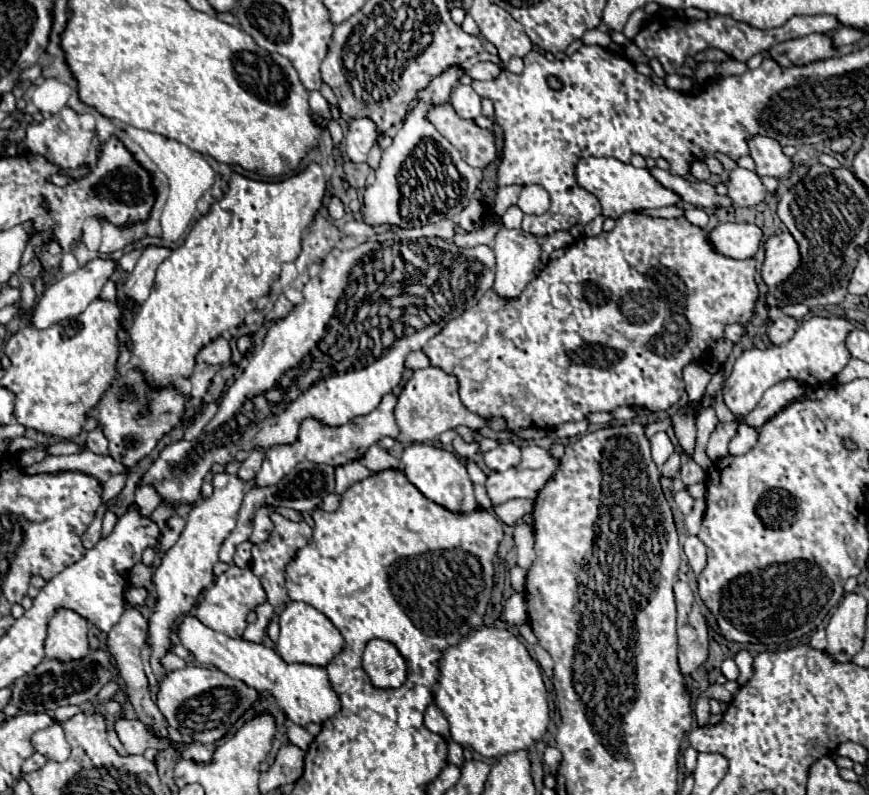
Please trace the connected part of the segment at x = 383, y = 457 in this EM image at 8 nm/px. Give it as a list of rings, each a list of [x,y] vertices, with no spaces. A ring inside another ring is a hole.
[[[373,445],[373,447],[363,455],[361,465],[371,465],[371,469],[381,471],[381,469],[397,469],[399,467],[399,461],[387,450],[380,448],[379,445]]]

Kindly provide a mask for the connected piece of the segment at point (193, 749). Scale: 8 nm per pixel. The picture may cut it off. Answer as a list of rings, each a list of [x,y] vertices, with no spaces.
[[[191,743],[191,745],[175,745],[179,747],[181,757],[185,759],[199,759],[199,763],[203,763],[203,759],[211,759],[211,747],[205,747],[201,743]]]

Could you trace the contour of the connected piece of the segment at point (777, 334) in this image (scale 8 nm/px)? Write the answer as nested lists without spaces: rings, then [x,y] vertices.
[[[783,315],[783,317],[779,317],[773,325],[769,325],[767,335],[769,335],[771,343],[781,345],[781,343],[785,343],[787,339],[791,339],[791,335],[793,335],[793,333],[795,333],[795,329],[797,329],[797,325],[799,325],[799,323],[797,323],[797,319]]]

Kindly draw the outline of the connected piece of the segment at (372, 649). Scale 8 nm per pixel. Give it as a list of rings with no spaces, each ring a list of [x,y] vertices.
[[[381,639],[367,643],[363,667],[375,687],[399,687],[405,679],[407,665],[399,651]]]

